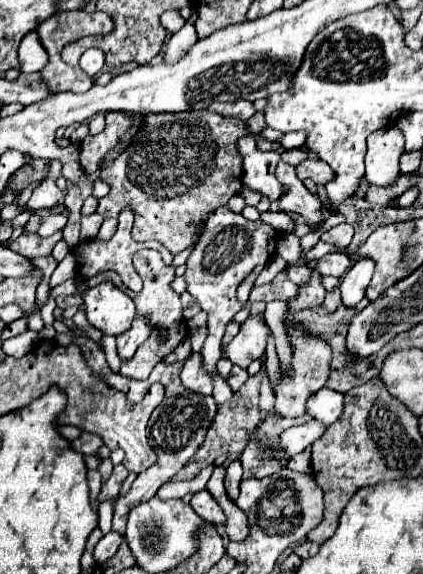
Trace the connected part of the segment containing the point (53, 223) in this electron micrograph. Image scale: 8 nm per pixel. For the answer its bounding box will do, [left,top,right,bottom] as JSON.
[37,214,68,238]

